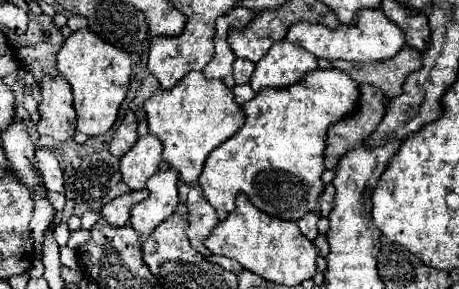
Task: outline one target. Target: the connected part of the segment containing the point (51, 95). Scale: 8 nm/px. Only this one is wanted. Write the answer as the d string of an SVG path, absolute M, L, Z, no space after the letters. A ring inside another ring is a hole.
M46 75L40 81L40 93L42 101L38 105L38 133L50 135L56 141L72 139L76 129L76 111L72 107L72 91L66 79Z

